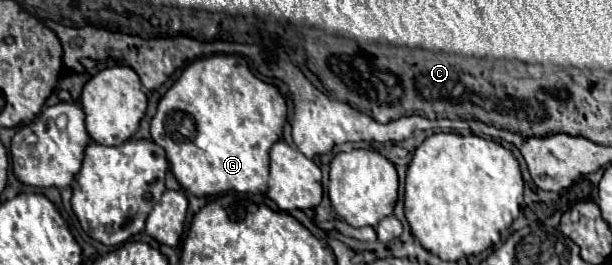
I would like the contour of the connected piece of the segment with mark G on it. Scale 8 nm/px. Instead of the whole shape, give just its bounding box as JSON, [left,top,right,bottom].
[151,55,285,197]

